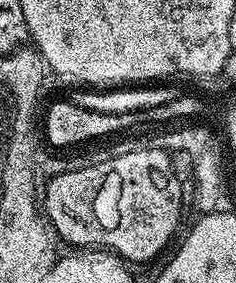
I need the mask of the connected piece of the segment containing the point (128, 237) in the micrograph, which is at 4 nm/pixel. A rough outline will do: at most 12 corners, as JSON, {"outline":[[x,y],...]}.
{"outline":[[165,149],[46,186],[74,248],[149,264],[171,245],[184,186]]}

